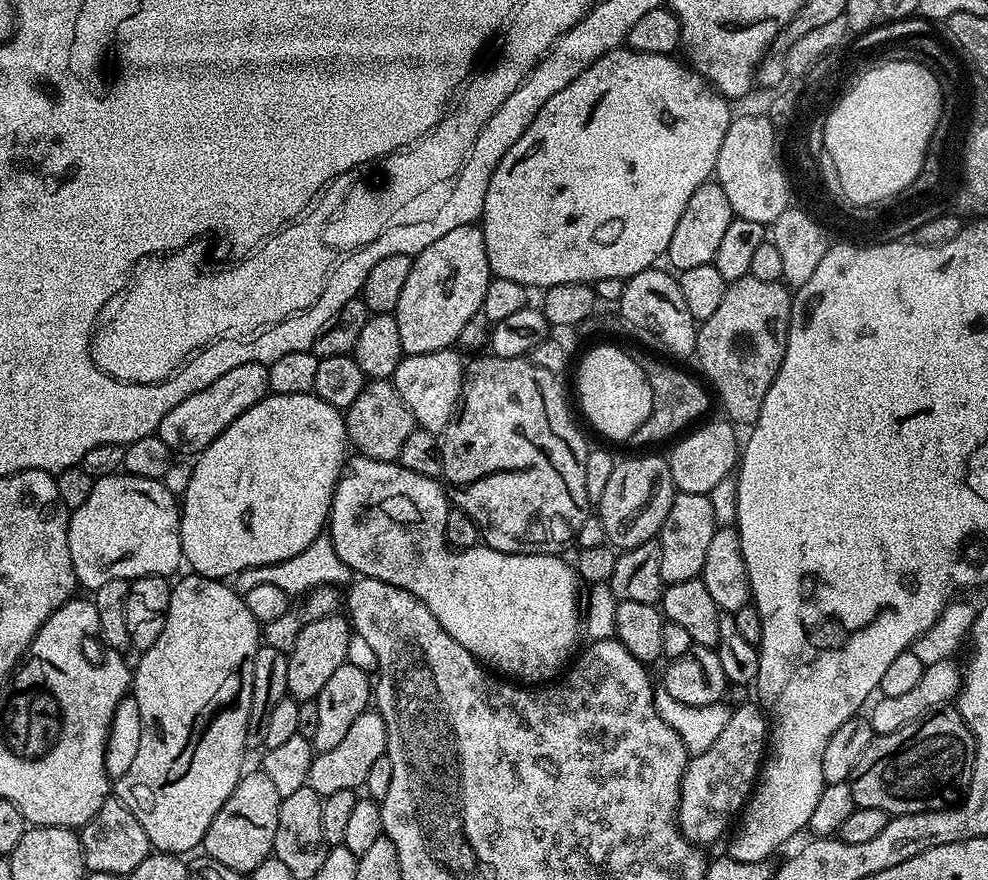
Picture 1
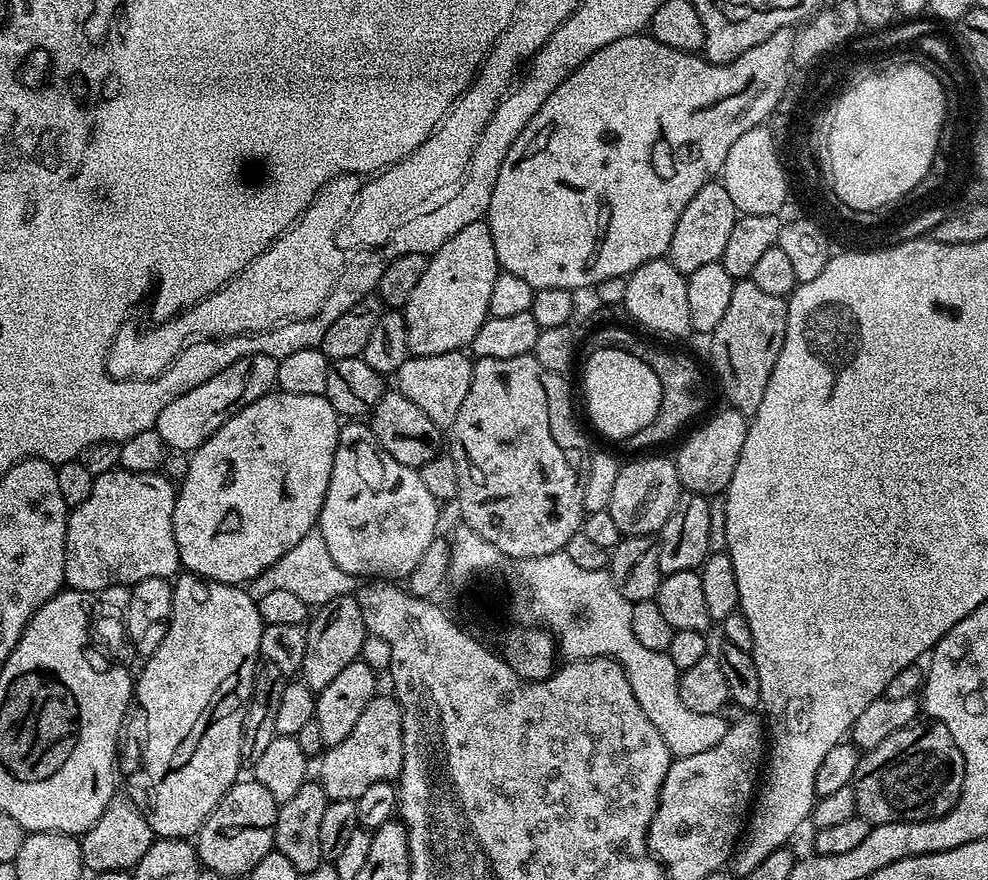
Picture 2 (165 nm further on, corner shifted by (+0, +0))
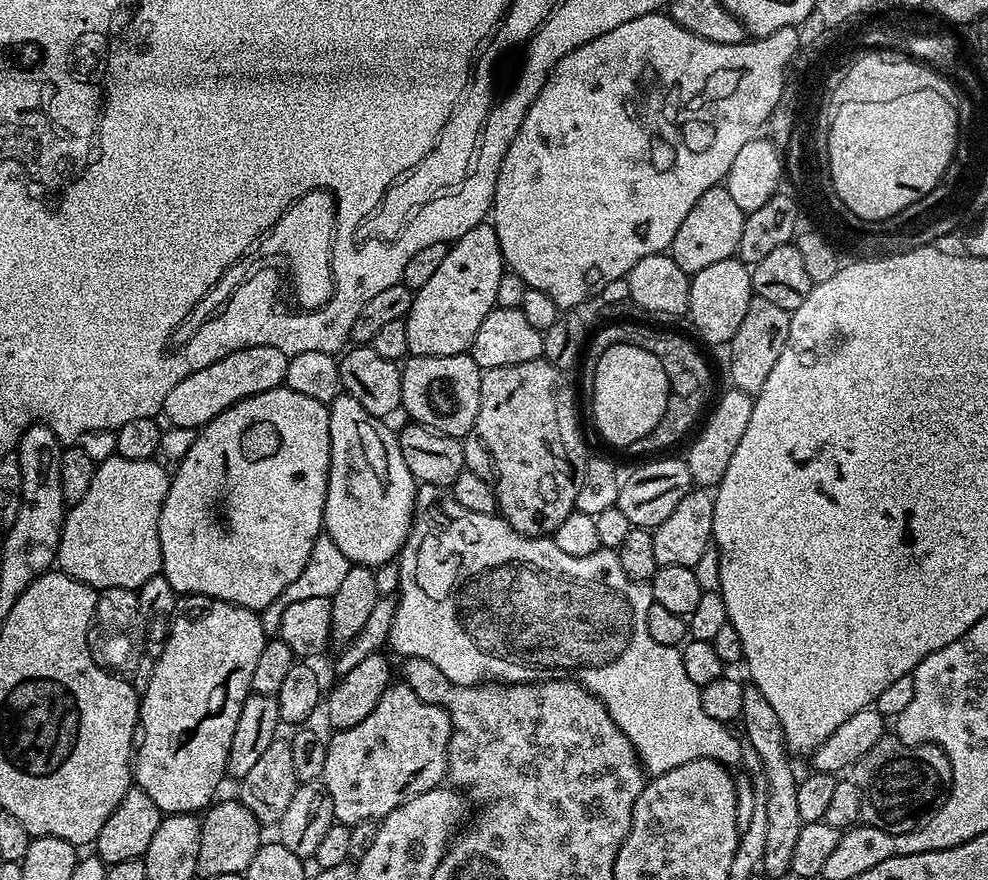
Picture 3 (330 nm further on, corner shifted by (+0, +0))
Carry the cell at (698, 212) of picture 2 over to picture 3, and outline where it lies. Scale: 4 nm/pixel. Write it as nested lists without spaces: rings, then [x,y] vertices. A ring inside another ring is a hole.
[[[717,186],[706,190],[698,202],[694,202],[694,210],[686,214],[682,226],[678,226],[678,234],[674,234],[674,242],[670,255],[683,272],[689,274],[698,270],[706,270],[713,262],[731,260],[738,250],[738,238],[742,238],[742,226],[745,213],[738,210],[734,198],[730,198],[727,187]]]

